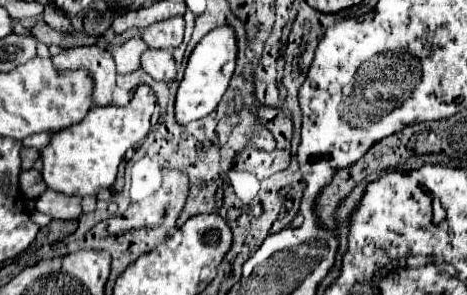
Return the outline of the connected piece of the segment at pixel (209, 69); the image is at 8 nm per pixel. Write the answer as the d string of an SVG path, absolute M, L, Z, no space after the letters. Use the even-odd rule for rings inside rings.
M217 27L197 43L197 47L193 49L193 53L189 57L183 81L179 83L179 89L177 89L177 99L175 99L177 123L187 125L191 121L203 119L219 105L219 101L229 85L229 79L235 71L235 53L237 53L235 33L229 27Z

